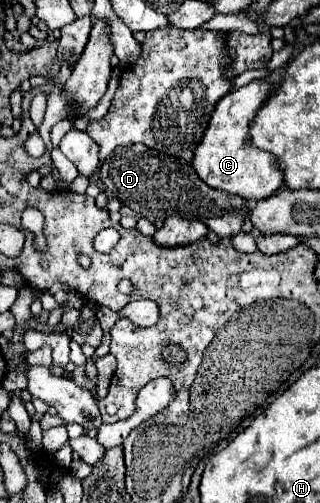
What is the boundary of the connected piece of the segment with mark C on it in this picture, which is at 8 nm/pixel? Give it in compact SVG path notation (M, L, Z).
M253 81L233 93L227 93L215 107L209 127L195 149L193 169L197 171L199 179L205 181L209 187L225 191L231 195L238 195L249 201L259 201L273 195L281 185L283 177L275 163L275 157L267 151L259 151L249 143L249 123L269 97L271 87L265 81Z

